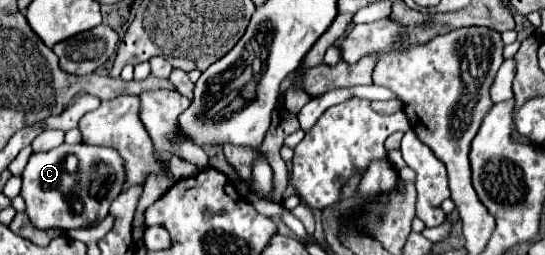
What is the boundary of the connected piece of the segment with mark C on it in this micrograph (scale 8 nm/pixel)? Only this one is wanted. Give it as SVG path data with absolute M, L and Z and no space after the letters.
M82 142L60 144L58 148L30 156L20 196L24 198L26 214L36 228L70 230L104 220L112 200L122 190L122 180L122 160L112 148L98 148Z

